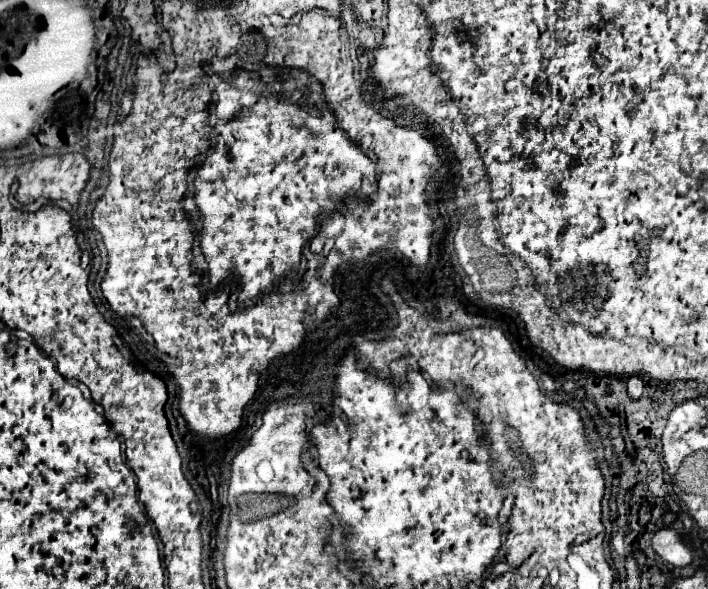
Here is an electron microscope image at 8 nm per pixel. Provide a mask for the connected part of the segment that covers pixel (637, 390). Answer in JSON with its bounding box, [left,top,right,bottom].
[626,376,644,400]

